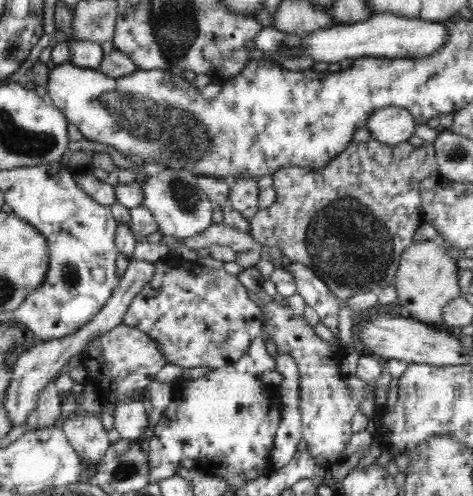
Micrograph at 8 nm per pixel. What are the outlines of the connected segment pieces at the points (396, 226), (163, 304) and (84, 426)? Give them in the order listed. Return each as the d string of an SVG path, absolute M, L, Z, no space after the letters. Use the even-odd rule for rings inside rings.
M370 138L367 142L350 141L342 152L339 152L334 159L330 160L324 168L308 169L302 167L284 167L278 169L273 175L273 187L277 197L274 203L266 208L261 208L256 215L252 216L250 235L254 240L260 242L262 246L276 246L291 261L300 262L317 273L340 301L349 299L366 291L378 292L386 286L395 284L395 274L399 267L401 254L412 244L412 238L418 230L418 226L423 222L422 205L420 196L420 184L424 178L432 176L438 170L437 156L435 148L429 142L424 142L419 148L413 147L408 141L400 144L386 144Z
M189 254L165 256L154 261L153 267L151 279L130 301L123 324L148 334L156 342L167 363L182 369L226 367L240 360L249 350L254 338L261 335L263 313L250 299L248 289L236 275L223 268L207 268Z
M72 414L64 419L63 431L78 453L82 465L90 471L99 467L107 448L111 445L101 417L88 414Z

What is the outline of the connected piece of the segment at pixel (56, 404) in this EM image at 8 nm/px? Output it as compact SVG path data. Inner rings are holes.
M48 384L37 400L37 406L28 413L25 424L32 429L41 429L54 426L54 422L60 419L61 393L55 384Z

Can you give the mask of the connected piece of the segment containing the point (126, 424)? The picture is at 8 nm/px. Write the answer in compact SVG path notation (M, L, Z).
M126 400L124 404L112 409L114 414L114 428L122 439L140 440L148 426L148 413L141 400Z

